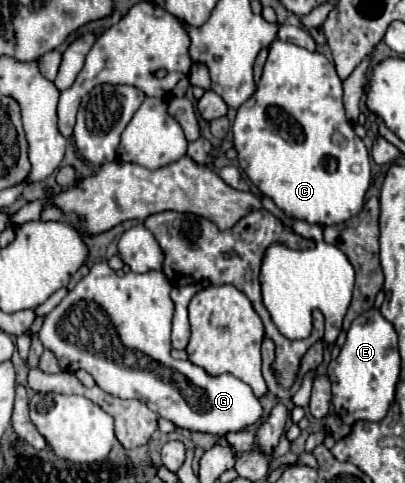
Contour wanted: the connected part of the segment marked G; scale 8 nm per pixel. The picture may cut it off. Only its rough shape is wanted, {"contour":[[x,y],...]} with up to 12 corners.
{"contour":[[107,262],[39,340],[177,428],[225,436],[263,406],[171,358],[171,284]]}

